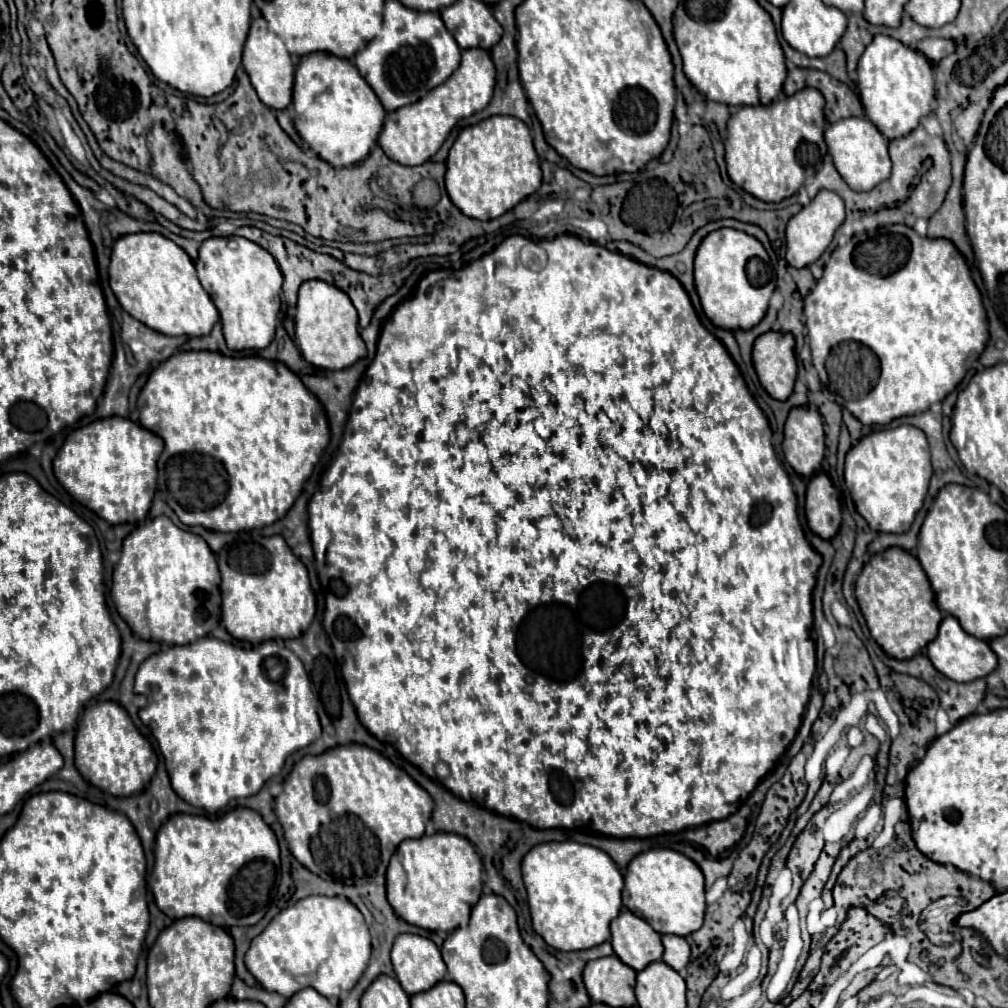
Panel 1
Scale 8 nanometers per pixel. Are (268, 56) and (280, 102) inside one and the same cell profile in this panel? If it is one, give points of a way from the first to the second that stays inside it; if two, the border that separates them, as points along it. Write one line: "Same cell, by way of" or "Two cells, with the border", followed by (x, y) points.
Same cell, by way of (272, 82)

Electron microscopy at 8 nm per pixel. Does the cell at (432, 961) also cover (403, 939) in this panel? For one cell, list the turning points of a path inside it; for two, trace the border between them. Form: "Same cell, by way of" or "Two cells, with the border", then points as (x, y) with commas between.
Same cell, by way of (436, 955)

